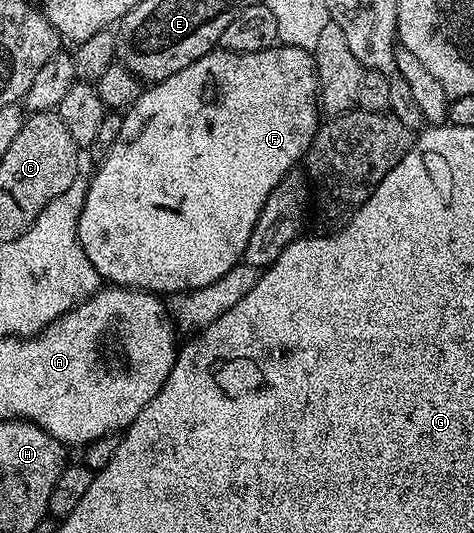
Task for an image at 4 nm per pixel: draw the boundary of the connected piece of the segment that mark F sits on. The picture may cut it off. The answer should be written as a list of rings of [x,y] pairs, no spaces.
[[[280,43],[260,52],[216,50],[197,58],[197,62],[185,66],[185,70],[177,70],[177,74],[152,83],[139,95],[134,106],[126,109],[117,142],[106,149],[104,156],[107,157],[104,158],[99,173],[90,177],[85,206],[79,219],[79,241],[85,250],[85,258],[93,262],[97,274],[108,285],[134,288],[140,292],[182,294],[193,288],[209,286],[209,282],[217,282],[221,274],[229,274],[229,270],[233,270],[233,266],[244,259],[245,246],[249,246],[249,234],[253,234],[253,226],[257,226],[257,218],[269,194],[273,194],[273,190],[286,178],[287,173],[298,165],[295,163],[298,160],[300,163],[306,157],[320,123],[321,105],[315,57],[310,51],[297,46]]]

